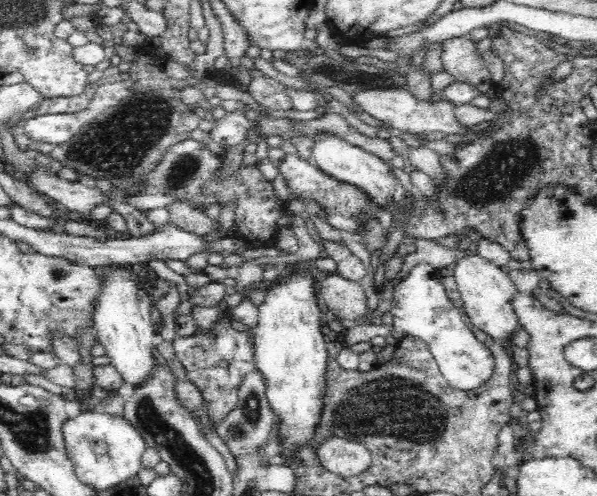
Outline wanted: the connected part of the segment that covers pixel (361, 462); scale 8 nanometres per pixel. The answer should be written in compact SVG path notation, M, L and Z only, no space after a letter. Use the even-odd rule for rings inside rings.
M329 437L316 448L316 459L327 472L349 478L367 470L372 458L369 449L361 443Z

